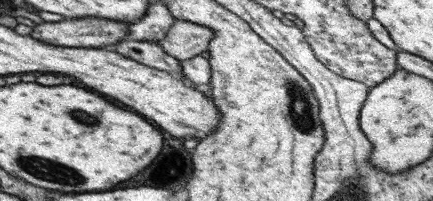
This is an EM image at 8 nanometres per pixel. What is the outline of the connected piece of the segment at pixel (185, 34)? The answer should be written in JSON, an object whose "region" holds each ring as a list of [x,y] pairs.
{"region":[[[175,20],[158,43],[170,56],[183,61],[207,50],[210,39],[212,32],[208,28],[192,22]]]}

